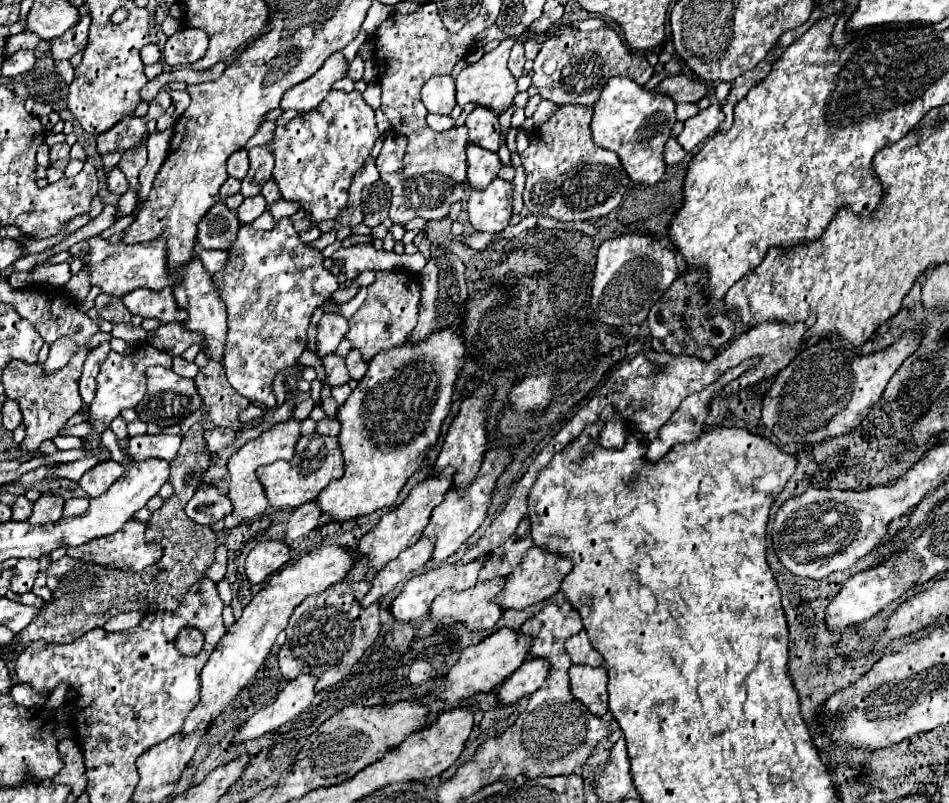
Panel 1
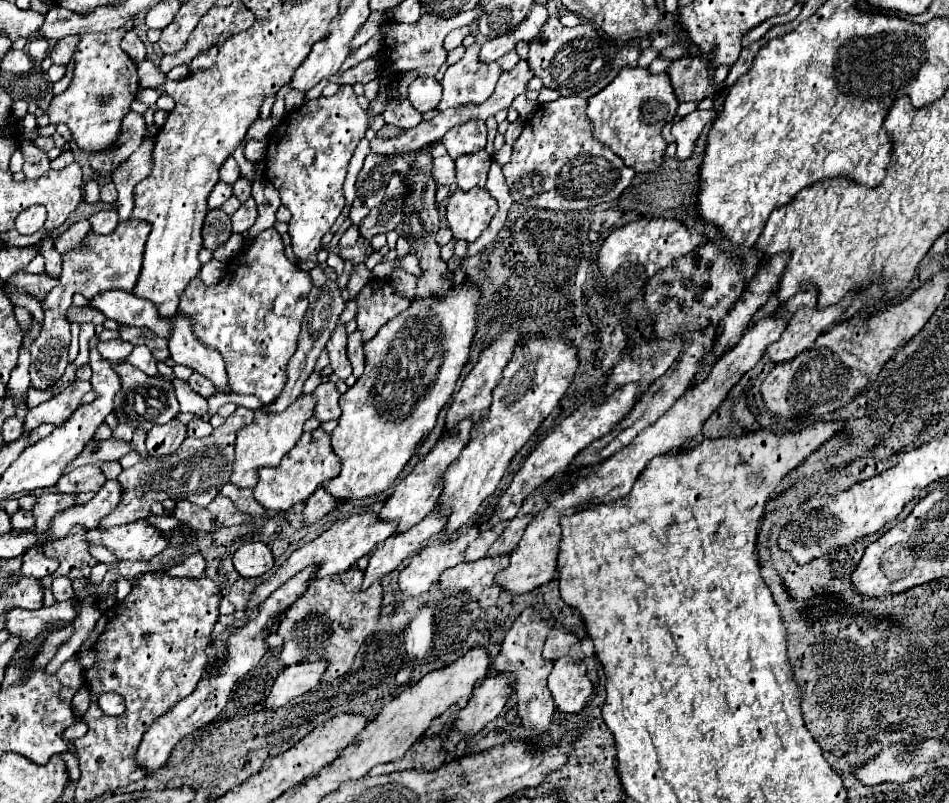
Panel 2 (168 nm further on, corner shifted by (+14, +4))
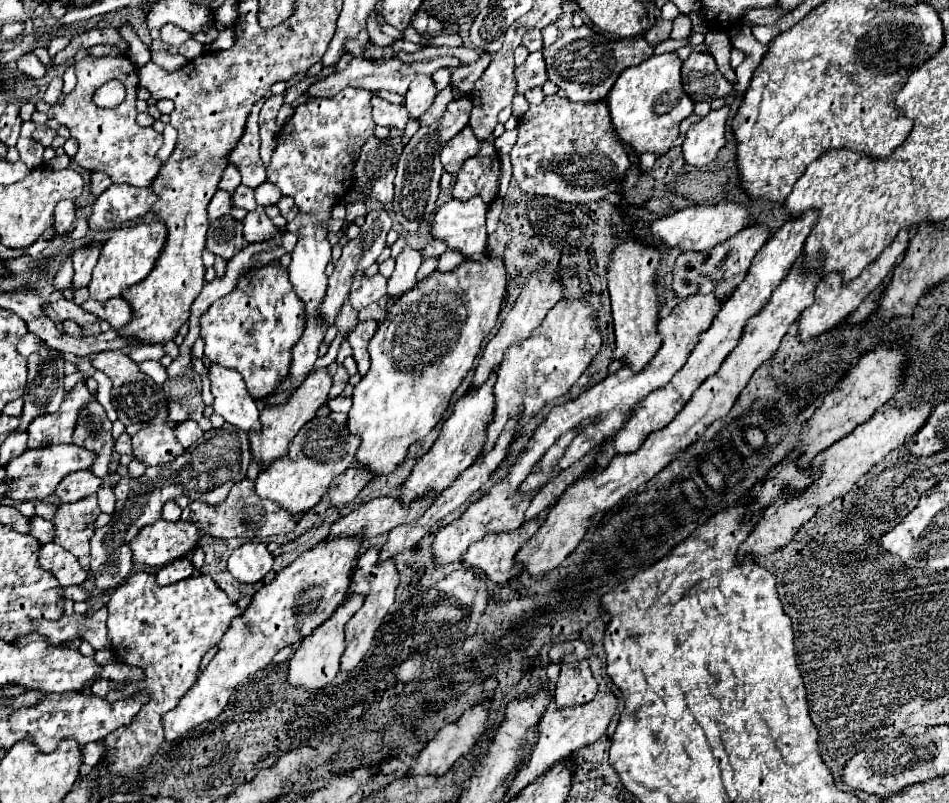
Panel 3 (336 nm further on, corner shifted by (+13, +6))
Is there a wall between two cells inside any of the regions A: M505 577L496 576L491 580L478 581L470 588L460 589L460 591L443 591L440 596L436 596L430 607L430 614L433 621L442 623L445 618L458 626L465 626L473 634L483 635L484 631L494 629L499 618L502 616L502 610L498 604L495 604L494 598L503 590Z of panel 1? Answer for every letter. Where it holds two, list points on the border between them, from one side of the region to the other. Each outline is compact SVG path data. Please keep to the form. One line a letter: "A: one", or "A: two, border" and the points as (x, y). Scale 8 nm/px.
A: one

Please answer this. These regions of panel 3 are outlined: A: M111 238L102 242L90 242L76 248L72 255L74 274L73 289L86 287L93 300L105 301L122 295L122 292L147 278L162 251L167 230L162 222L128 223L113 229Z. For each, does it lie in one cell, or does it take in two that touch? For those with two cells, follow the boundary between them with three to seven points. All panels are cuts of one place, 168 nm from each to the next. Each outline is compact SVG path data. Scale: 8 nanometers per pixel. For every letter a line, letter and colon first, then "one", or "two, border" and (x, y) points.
A: two, border (103, 244), (95, 265), (87, 285)

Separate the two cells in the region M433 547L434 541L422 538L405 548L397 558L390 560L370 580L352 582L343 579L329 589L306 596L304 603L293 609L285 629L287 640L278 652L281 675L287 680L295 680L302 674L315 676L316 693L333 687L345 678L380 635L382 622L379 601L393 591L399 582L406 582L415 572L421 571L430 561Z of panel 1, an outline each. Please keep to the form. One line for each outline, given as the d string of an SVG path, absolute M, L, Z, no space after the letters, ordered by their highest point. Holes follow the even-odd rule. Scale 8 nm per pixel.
M422 538L415 544L405 548L397 558L390 560L389 564L378 574L371 576L370 589L362 596L359 604L367 608L379 601L396 588L399 582L406 582L415 572L421 571L428 564L433 553L434 541Z
M369 578L359 582L343 579L329 589L306 596L304 603L293 609L285 629L287 640L278 652L281 675L287 680L295 680L302 674L315 676L316 693L345 678L382 630L379 604L371 604L367 608L359 604L369 589Z

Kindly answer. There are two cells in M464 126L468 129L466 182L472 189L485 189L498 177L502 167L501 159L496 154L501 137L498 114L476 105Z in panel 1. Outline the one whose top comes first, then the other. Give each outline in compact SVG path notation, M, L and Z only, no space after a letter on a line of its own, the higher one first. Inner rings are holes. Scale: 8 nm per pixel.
M476 105L467 116L465 125L468 129L468 142L478 144L479 147L496 152L500 146L501 126L498 114Z
M468 142L466 145L466 182L470 188L481 190L487 188L502 167L502 162L496 152L479 147Z

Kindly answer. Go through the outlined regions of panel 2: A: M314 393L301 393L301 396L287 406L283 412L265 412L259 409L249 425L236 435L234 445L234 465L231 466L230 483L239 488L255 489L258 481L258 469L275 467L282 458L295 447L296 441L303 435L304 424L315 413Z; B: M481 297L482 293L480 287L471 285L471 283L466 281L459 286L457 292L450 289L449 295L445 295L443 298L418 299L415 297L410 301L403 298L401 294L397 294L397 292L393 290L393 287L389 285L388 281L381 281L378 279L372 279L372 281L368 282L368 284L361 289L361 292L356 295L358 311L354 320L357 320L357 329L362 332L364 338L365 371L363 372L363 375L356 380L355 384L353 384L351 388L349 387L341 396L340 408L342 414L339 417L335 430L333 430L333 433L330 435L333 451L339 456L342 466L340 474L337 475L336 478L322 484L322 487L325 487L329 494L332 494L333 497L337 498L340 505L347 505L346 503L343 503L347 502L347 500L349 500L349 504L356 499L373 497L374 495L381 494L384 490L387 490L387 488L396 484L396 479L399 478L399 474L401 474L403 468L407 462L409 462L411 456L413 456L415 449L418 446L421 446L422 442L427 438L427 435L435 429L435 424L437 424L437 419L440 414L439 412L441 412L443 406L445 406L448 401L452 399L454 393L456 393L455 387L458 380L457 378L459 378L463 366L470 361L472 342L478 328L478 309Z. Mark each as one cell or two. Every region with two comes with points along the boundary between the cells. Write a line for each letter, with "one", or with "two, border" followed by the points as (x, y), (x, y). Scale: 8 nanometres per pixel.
A: one
B: two, border (411, 301), (403, 311), (389, 319), (369, 339), (364, 341)

